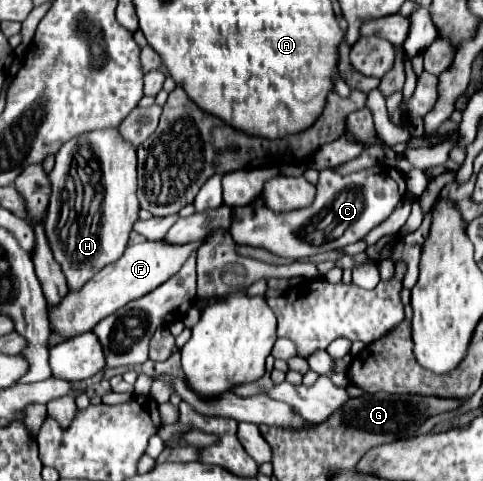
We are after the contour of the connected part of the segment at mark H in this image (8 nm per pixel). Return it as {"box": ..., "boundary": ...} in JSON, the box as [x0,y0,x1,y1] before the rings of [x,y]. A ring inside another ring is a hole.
{"box":[43,129,141,291],"boundary":[[[101,129],[81,135],[79,139],[73,139],[67,145],[63,145],[63,149],[57,153],[55,167],[49,173],[51,197],[43,227],[53,257],[65,273],[69,291],[79,291],[85,285],[85,281],[89,281],[105,265],[117,261],[125,251],[129,233],[133,231],[133,225],[139,219],[141,209],[137,199],[135,165],[135,149],[123,137],[119,137],[117,129]],[[83,143],[91,147],[93,159],[99,163],[99,179],[91,181],[91,185],[87,187],[79,187],[79,183],[69,183],[73,155]]]}

